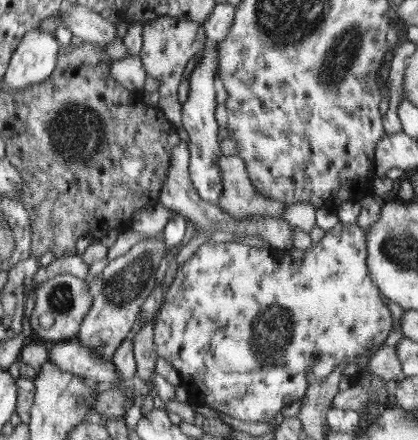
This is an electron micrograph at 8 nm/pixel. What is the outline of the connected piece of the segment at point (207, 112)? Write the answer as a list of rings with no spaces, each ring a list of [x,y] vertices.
[[[208,41],[203,50],[202,57],[198,65],[190,73],[190,94],[188,100],[181,104],[182,123],[189,142],[189,175],[192,184],[200,198],[218,204],[220,193],[222,193],[222,176],[218,168],[218,157],[220,152],[220,140],[218,139],[219,125],[216,121],[214,112],[216,109],[216,94],[214,80],[216,80],[216,68],[218,68],[219,54],[214,43]]]

